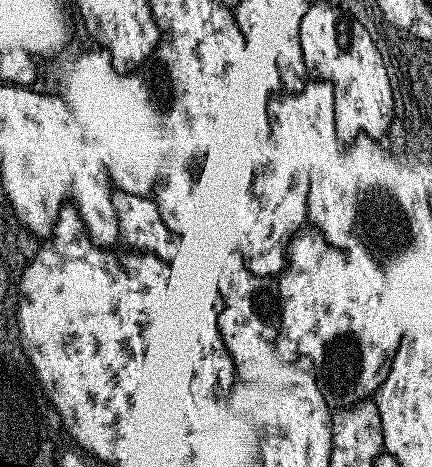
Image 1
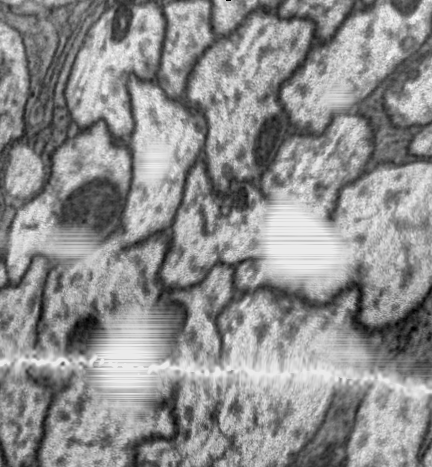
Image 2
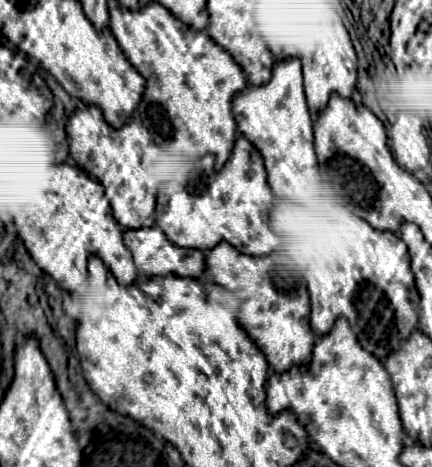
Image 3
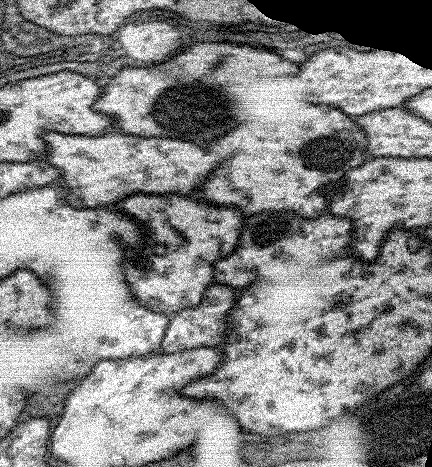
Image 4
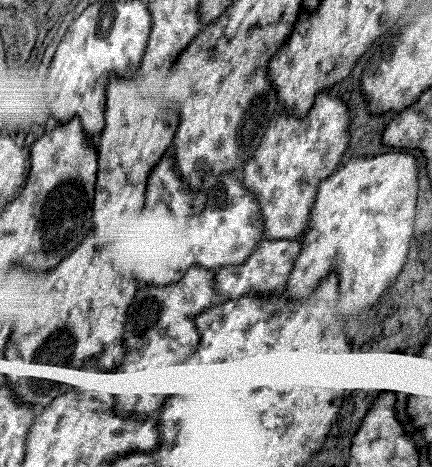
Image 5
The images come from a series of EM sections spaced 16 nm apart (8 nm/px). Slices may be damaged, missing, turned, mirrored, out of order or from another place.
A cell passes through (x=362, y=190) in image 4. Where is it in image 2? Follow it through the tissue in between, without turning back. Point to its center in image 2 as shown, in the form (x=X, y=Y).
(x=93, y=422)

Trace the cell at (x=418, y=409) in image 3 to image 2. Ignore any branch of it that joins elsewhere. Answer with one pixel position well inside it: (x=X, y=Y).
(x=19, y=407)

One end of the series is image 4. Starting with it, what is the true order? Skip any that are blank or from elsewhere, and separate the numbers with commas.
4, 2, 5, 1, 3

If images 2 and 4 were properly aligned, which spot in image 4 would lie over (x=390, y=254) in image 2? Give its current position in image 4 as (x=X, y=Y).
(x=134, y=416)

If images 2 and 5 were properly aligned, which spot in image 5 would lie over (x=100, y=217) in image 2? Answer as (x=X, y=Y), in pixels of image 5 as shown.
(x=73, y=222)

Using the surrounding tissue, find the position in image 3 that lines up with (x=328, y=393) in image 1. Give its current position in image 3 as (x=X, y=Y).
(x=374, y=347)

